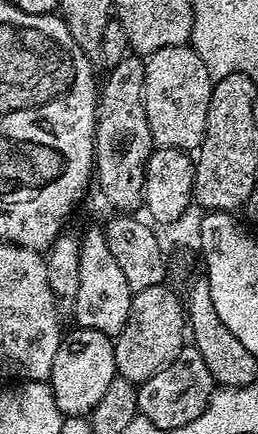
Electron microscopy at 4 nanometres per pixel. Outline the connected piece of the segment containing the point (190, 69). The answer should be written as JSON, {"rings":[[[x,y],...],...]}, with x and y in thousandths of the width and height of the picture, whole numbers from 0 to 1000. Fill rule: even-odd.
{"rings":[[[740,104],[663,106],[597,120],[558,145],[558,247],[593,329],[744,350],[798,304],[798,267],[829,182]]]}

